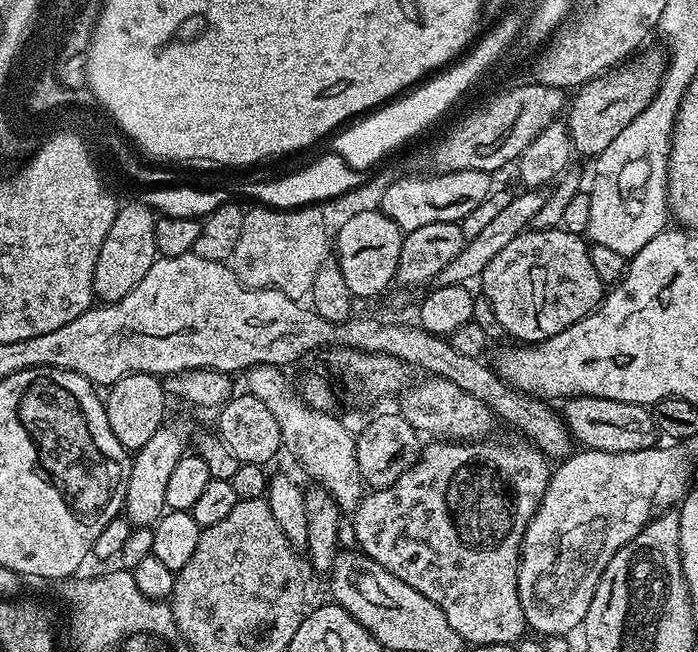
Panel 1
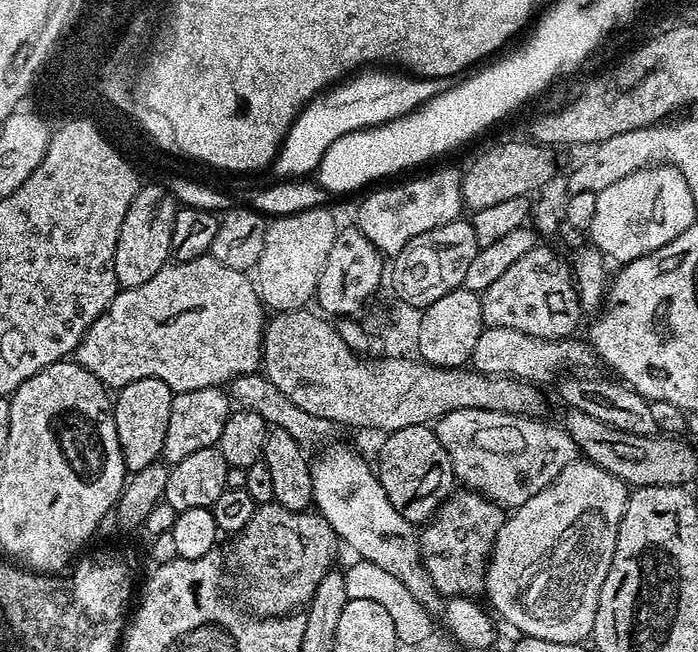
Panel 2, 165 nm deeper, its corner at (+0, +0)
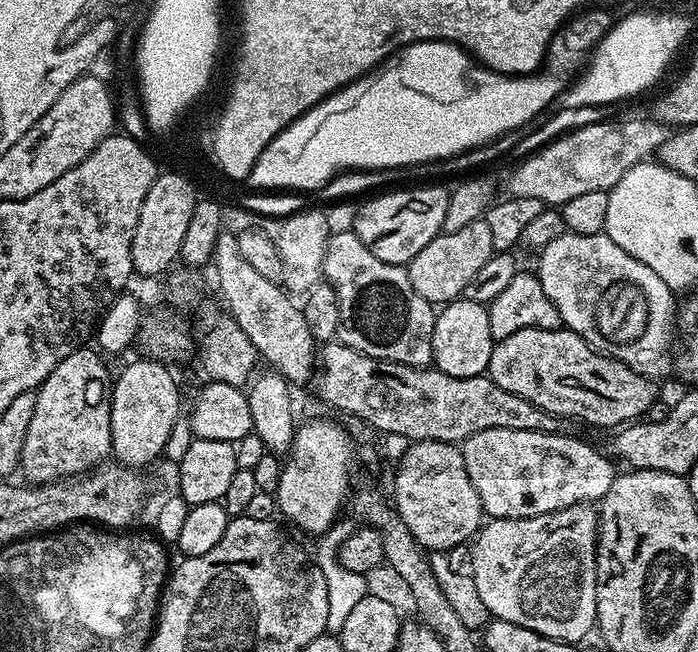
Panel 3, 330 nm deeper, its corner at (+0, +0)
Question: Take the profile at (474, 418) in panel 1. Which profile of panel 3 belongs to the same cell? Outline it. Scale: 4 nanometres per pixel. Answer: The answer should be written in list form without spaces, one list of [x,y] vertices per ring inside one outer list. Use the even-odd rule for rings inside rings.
[[[491,428],[465,438],[462,451],[466,474],[470,474],[470,482],[474,482],[474,490],[478,490],[478,498],[491,519],[534,518],[538,514],[604,499],[616,481],[618,468],[607,455],[604,457],[586,441],[564,435]]]

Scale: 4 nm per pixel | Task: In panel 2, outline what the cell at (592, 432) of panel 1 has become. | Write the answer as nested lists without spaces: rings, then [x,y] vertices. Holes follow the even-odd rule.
[[[297,310],[295,312],[277,312],[265,323],[264,326],[264,355],[262,357],[262,372],[267,380],[274,382],[274,386],[278,386],[278,390],[282,390],[282,394],[286,394],[286,398],[290,398],[290,402],[294,402],[294,406],[306,410],[306,414],[314,414],[314,418],[326,418],[333,426],[340,424],[349,424],[352,430],[359,428],[380,428],[385,433],[394,430],[402,430],[406,426],[414,426],[415,424],[428,424],[440,419],[441,416],[450,414],[454,410],[466,410],[467,408],[481,408],[482,410],[490,410],[491,412],[509,412],[515,416],[531,416],[533,418],[543,417],[544,412],[544,396],[537,385],[519,380],[517,376],[487,376],[481,372],[473,370],[471,367],[463,368],[435,368],[432,364],[426,364],[419,358],[407,360],[404,354],[383,354],[377,360],[364,360],[363,355],[352,352],[349,346],[339,337],[337,325],[331,319],[325,318],[323,315],[308,312],[312,310]]]

